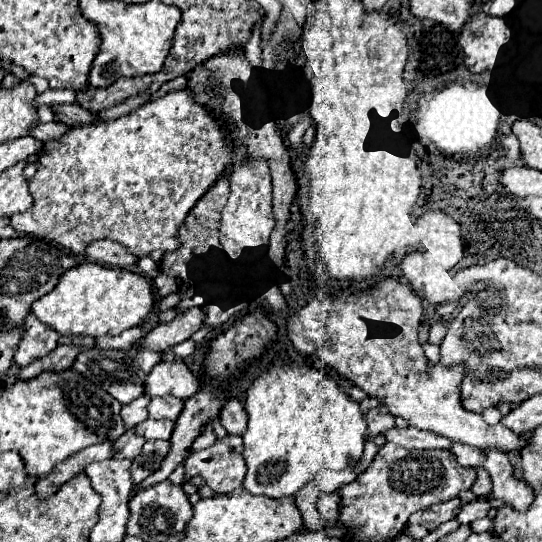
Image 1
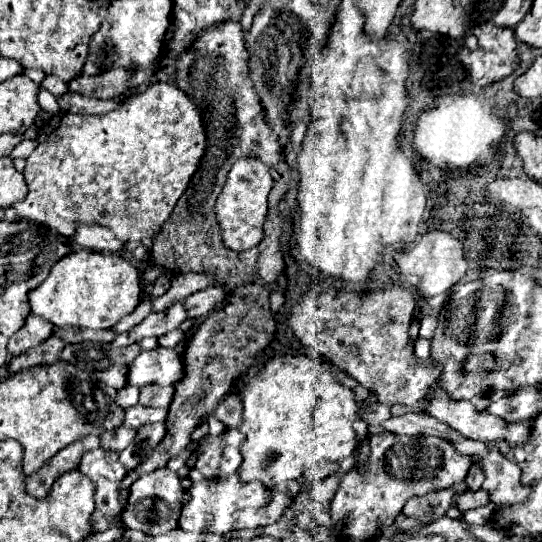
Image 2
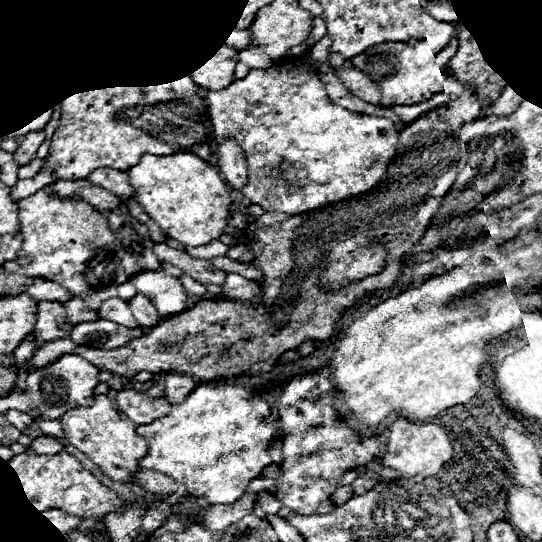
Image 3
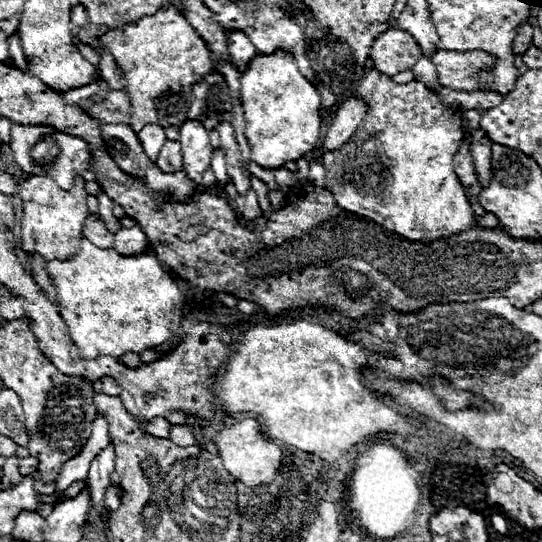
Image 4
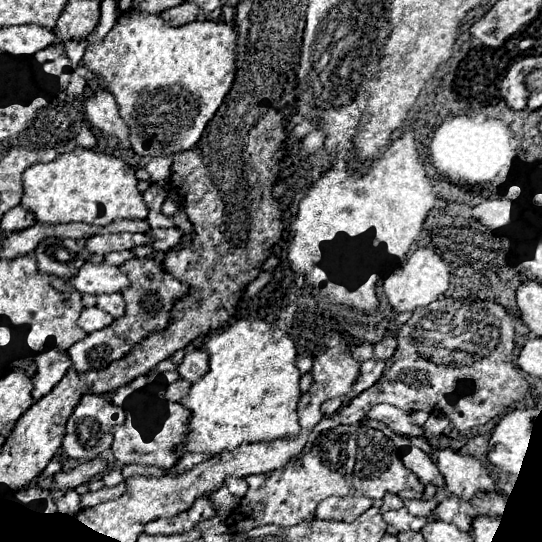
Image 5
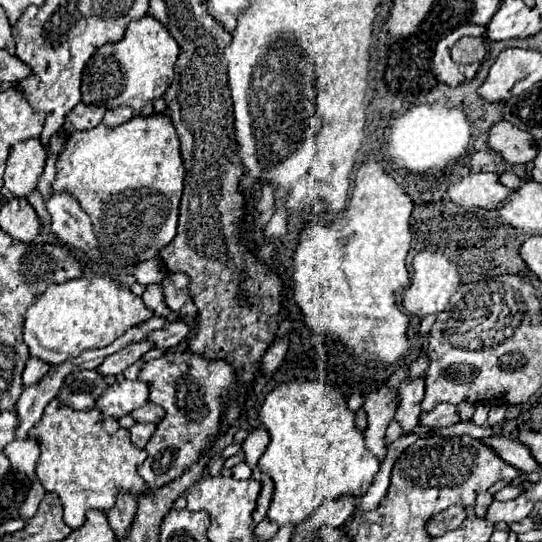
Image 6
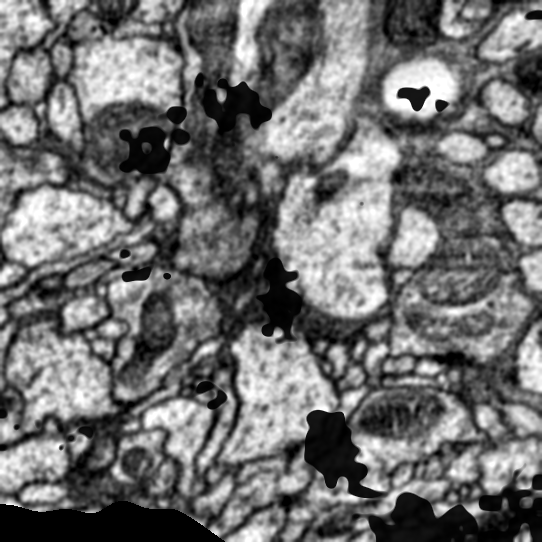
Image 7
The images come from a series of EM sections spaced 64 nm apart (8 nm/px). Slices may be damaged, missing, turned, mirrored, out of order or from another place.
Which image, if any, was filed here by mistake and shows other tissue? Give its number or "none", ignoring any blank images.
none

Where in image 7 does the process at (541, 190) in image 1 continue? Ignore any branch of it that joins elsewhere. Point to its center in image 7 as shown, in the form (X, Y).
(462, 149)

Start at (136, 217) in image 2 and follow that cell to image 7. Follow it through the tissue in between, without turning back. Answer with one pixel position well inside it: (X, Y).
(129, 91)

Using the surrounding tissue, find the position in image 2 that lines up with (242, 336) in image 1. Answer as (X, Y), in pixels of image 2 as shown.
(235, 323)

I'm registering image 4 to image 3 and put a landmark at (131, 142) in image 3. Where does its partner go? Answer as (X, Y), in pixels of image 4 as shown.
(285, 38)

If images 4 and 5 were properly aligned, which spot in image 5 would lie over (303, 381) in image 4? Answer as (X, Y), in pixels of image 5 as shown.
(358, 212)

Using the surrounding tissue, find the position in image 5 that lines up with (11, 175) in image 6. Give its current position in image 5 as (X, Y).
(65, 30)

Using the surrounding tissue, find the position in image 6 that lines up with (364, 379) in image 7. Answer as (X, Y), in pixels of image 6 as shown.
(400, 434)

